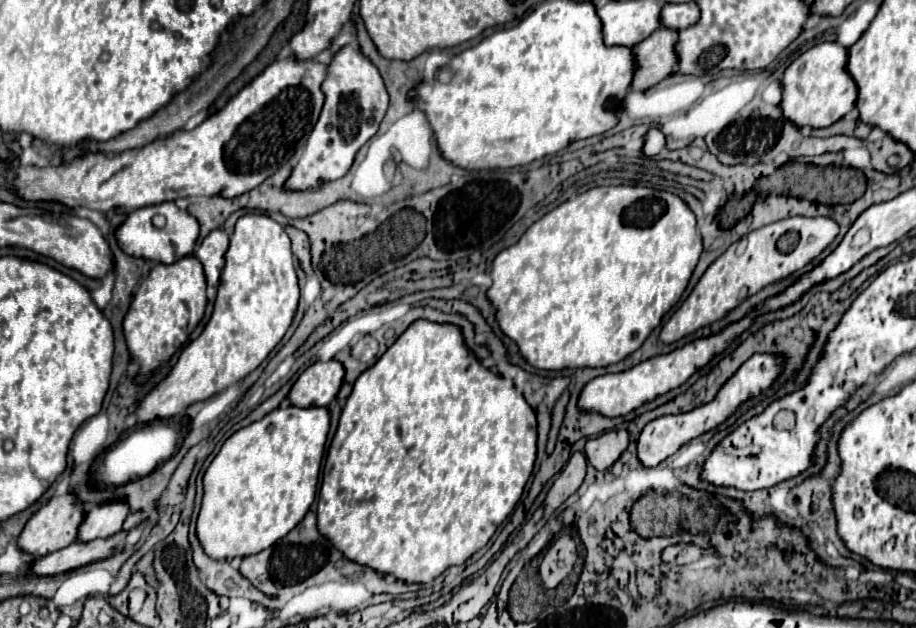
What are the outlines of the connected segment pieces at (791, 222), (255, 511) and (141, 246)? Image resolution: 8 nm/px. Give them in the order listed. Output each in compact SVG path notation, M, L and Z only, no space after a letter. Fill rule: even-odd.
M792 216L778 222L772 222L764 228L758 228L748 234L748 248L740 256L736 254L736 244L730 246L710 268L704 272L692 294L682 302L682 306L670 316L660 332L664 344L672 344L694 330L712 324L724 318L732 308L738 306L738 292L742 286L748 288L748 294L756 294L760 288L786 278L788 274L804 268L812 258L816 258L826 246L838 236L838 224L832 218L804 218Z
M290 406L272 410L222 444L204 474L204 500L196 524L198 540L208 556L216 560L252 556L296 528L316 498L328 432L328 408Z
M162 202L162 204L138 208L138 210L130 212L126 222L116 230L116 238L126 254L138 256L138 258L148 258L148 260L154 260L160 264L174 264L180 258L192 254L198 236L200 236L200 228L196 224L196 218L192 218L186 210L180 210L174 202ZM156 214L162 214L166 218L164 228L156 228L152 224L152 218Z

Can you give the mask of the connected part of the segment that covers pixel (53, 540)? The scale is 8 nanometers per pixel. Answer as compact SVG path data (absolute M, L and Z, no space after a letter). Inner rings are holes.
M74 492L62 494L62 496L54 496L50 498L50 502L46 506L42 506L26 524L26 528L22 530L22 534L18 536L18 544L24 552L34 554L36 558L42 558L50 552L56 552L60 548L66 548L68 544L78 540L78 528L84 522L84 506L80 502L80 498Z

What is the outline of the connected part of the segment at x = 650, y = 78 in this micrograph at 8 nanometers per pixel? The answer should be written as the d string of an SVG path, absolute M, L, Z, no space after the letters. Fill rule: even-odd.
M660 26L646 40L634 46L634 56L640 68L634 74L630 90L652 88L660 80L676 72L676 64L678 64L676 40L678 40L678 32Z

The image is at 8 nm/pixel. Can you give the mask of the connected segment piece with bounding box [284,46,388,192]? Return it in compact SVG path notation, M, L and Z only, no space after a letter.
M344 46L338 54L334 54L332 62L328 64L328 76L322 88L326 102L320 120L316 122L306 148L284 182L284 190L314 192L322 184L346 176L354 164L356 152L378 132L378 126L388 110L388 92L384 82L376 66L358 48Z

